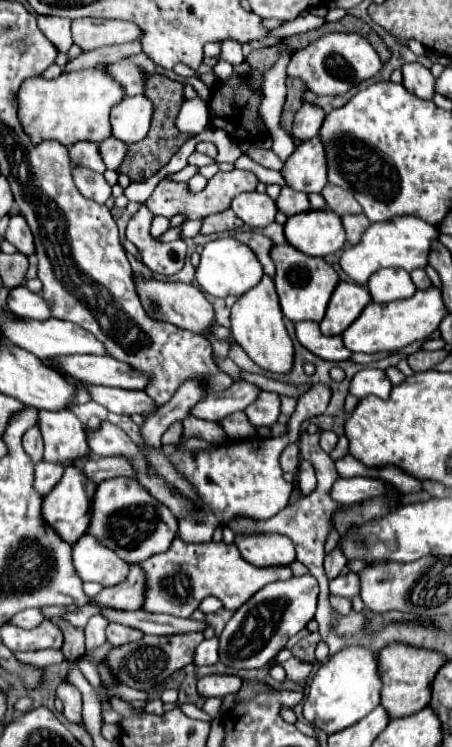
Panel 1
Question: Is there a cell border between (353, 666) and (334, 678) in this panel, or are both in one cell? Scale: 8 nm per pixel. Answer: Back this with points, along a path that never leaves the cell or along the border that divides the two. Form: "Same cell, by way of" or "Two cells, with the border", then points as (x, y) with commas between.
Same cell, by way of (343, 674)

